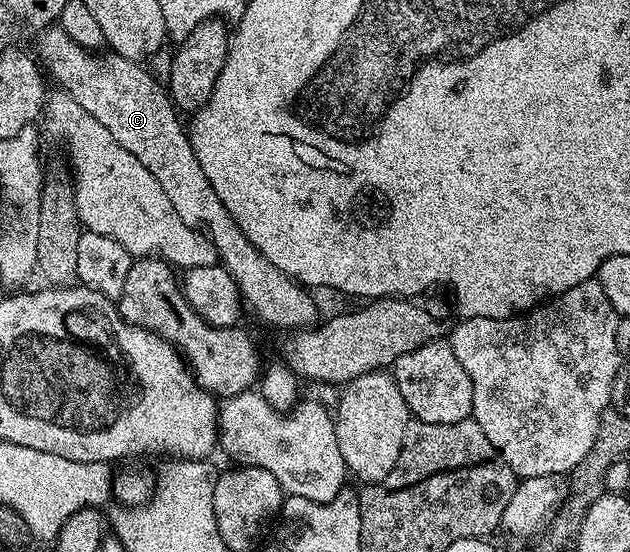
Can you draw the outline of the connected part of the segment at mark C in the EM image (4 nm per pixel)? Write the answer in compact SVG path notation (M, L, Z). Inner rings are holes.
M46 27L40 30L36 52L46 72L58 81L60 88L68 93L87 115L99 119L107 131L155 179L159 179L159 187L167 191L171 205L179 211L179 217L188 225L200 227L209 236L215 247L220 264L233 276L240 287L242 298L266 321L277 329L297 331L302 327L313 327L318 324L317 305L306 286L288 277L275 263L271 263L243 235L239 223L223 207L219 195L215 195L215 187L211 187L211 179L203 171L199 159L189 142L186 126L181 125L178 110L173 98L169 96L166 86L156 81L158 78L144 64L132 61L118 53L106 52L106 57L97 51L90 51L75 43L67 31L59 27Z

